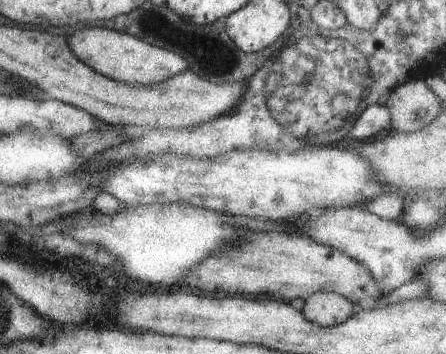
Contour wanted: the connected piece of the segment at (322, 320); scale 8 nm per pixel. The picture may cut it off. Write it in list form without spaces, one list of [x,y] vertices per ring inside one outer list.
[[[316,292],[306,300],[302,315],[308,322],[320,327],[332,327],[343,324],[351,318],[353,305],[332,292]]]

